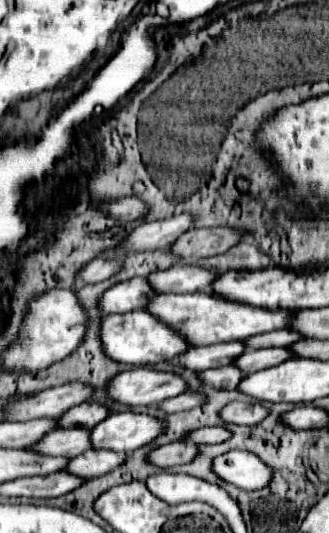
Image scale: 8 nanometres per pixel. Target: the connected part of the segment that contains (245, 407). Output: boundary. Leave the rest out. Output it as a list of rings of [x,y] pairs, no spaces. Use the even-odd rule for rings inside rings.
[[[230,402],[220,410],[220,418],[228,424],[238,426],[254,426],[266,418],[266,408],[260,402]]]

